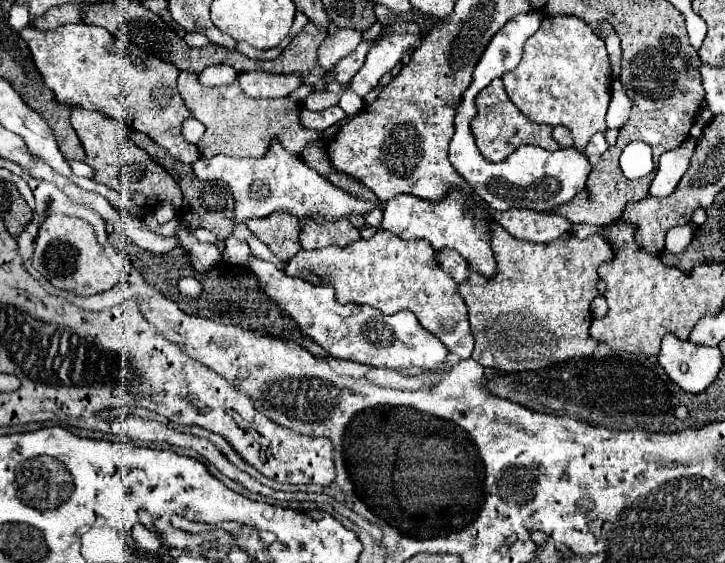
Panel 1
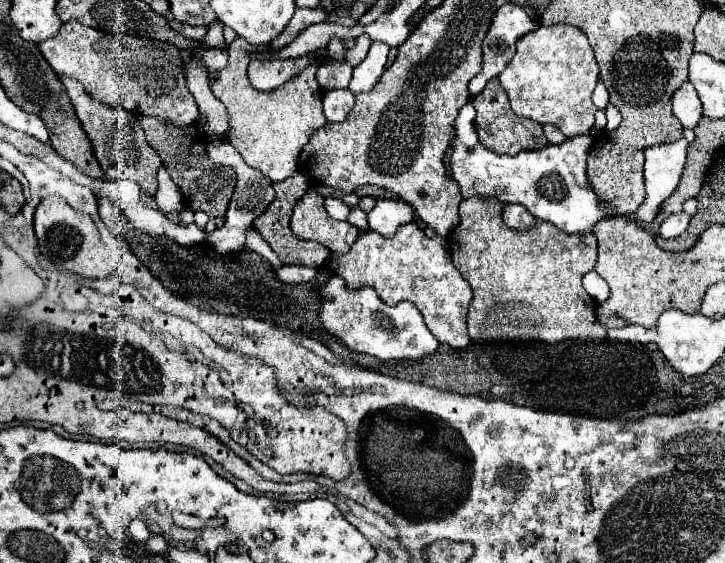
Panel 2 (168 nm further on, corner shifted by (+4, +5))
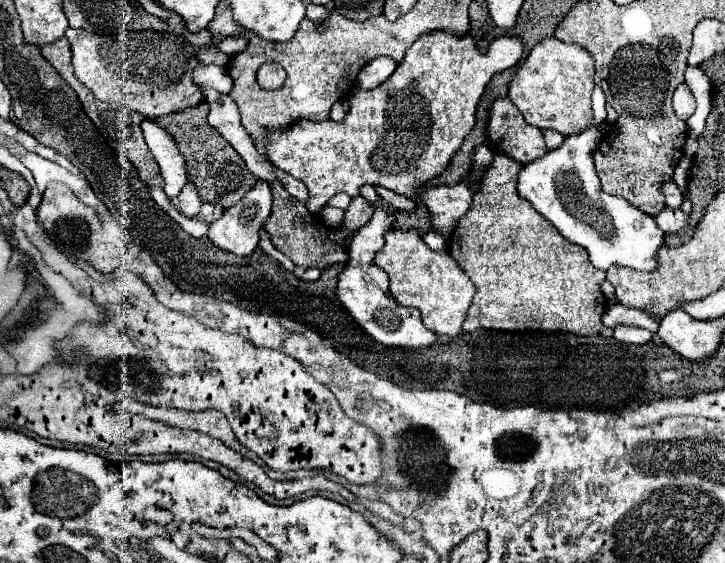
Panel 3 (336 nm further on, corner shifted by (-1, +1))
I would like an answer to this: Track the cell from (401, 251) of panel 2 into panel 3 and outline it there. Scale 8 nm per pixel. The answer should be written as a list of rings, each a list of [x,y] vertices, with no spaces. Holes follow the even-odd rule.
[[[415,228],[389,230],[385,234],[385,244],[385,250],[375,256],[373,264],[389,276],[389,290],[395,302],[401,306],[413,306],[421,310],[425,326],[437,336],[461,338],[461,326],[467,318],[467,310],[475,296],[475,286],[461,270],[457,260],[453,260],[449,252],[431,250]]]

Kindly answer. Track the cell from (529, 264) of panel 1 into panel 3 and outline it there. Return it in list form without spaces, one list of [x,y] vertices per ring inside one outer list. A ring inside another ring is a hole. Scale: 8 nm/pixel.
[[[495,154],[495,160],[491,164],[491,168],[485,172],[483,180],[481,180],[481,188],[477,190],[477,194],[473,196],[473,204],[471,208],[465,212],[465,216],[459,220],[455,232],[451,234],[449,238],[449,254],[459,262],[459,266],[465,270],[465,274],[471,278],[471,282],[475,284],[477,288],[477,294],[475,296],[497,296],[497,304],[493,302],[475,302],[471,304],[469,312],[467,312],[467,320],[463,322],[463,330],[465,332],[473,332],[477,328],[487,328],[487,330],[529,330],[529,332],[569,332],[569,334],[579,334],[579,336],[613,336],[613,330],[603,326],[601,324],[601,314],[605,312],[605,306],[607,306],[607,300],[603,296],[603,292],[599,290],[599,284],[605,280],[605,272],[601,270],[595,270],[593,264],[589,264],[589,258],[587,258],[587,252],[585,248],[577,248],[575,244],[571,244],[569,240],[565,240],[557,228],[553,228],[553,224],[549,224],[549,220],[545,220],[527,200],[523,200],[519,194],[517,194],[517,172],[519,172],[521,164],[511,160],[509,156],[503,156],[503,154]]]

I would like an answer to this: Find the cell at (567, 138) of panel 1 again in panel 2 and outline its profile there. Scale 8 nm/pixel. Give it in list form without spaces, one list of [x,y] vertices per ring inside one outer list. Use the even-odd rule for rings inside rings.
[[[544,124],[542,128],[544,128],[544,136],[548,138],[550,144],[562,144],[562,142],[566,140],[566,136],[564,136],[556,126],[552,126],[552,124]]]

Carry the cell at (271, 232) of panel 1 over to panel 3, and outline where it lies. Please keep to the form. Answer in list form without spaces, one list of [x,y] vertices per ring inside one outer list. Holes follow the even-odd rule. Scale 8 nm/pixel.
[[[273,182],[271,186],[273,192],[273,208],[271,208],[271,216],[265,222],[265,230],[273,242],[273,246],[277,250],[281,250],[293,264],[297,264],[299,268],[327,268],[331,264],[339,264],[339,262],[347,262],[347,250],[339,244],[333,244],[327,234],[325,234],[325,226],[323,222],[319,222],[319,218],[315,214],[311,214],[307,210],[305,204],[301,204],[297,198],[293,198],[281,182]]]

